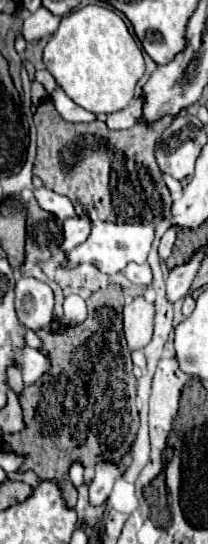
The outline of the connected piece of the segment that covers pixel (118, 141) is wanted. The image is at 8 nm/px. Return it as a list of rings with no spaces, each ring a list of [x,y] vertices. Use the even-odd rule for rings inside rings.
[[[44,100],[36,114],[38,128],[38,158],[34,176],[56,194],[72,200],[76,214],[84,210],[90,222],[120,222],[120,224],[158,224],[170,218],[172,198],[162,180],[154,158],[158,136],[174,122],[160,118],[156,126],[132,126],[128,130],[108,130],[106,122],[72,124],[60,118],[52,100]]]

